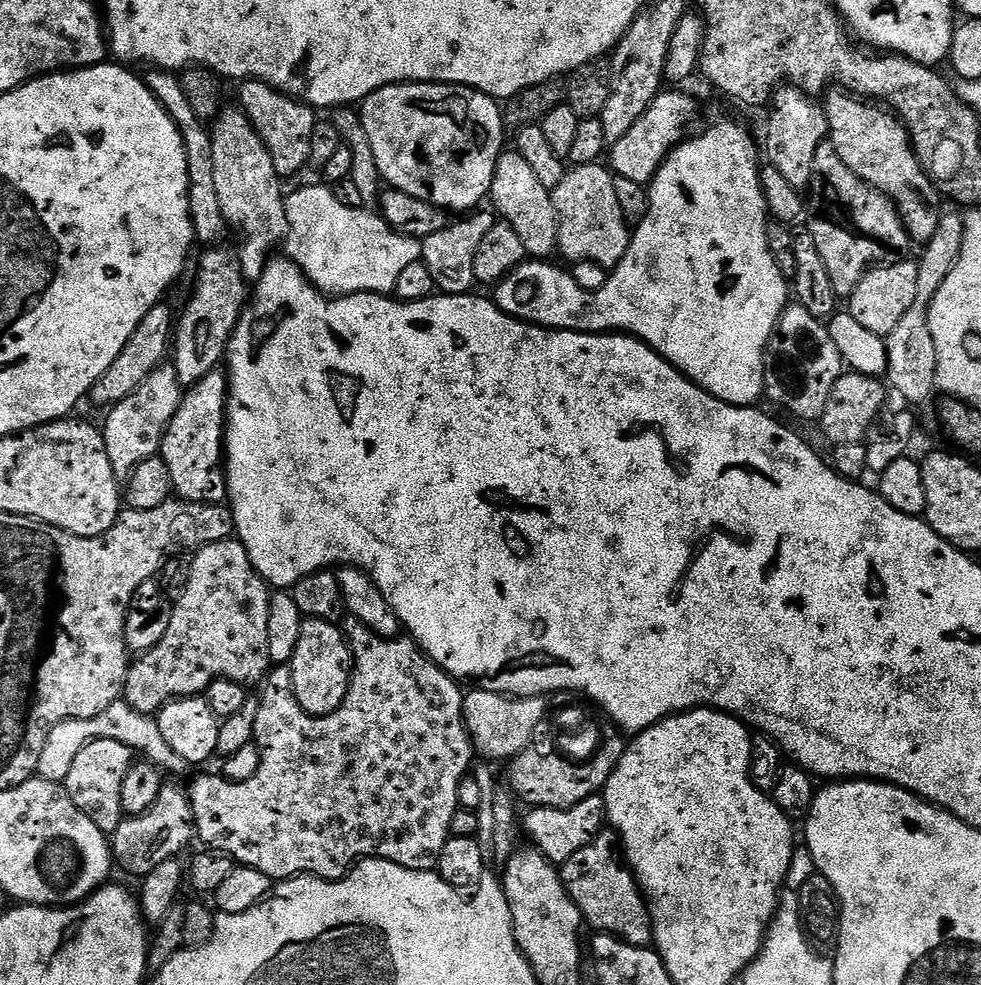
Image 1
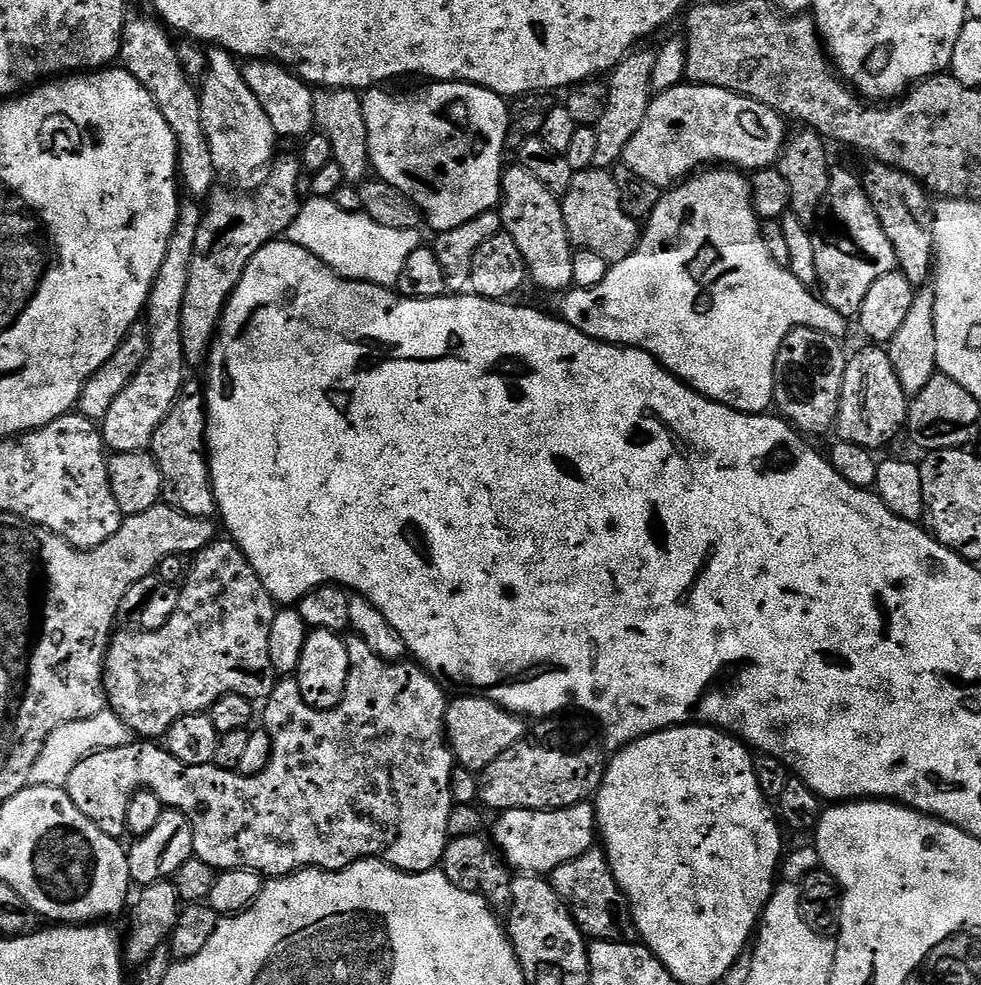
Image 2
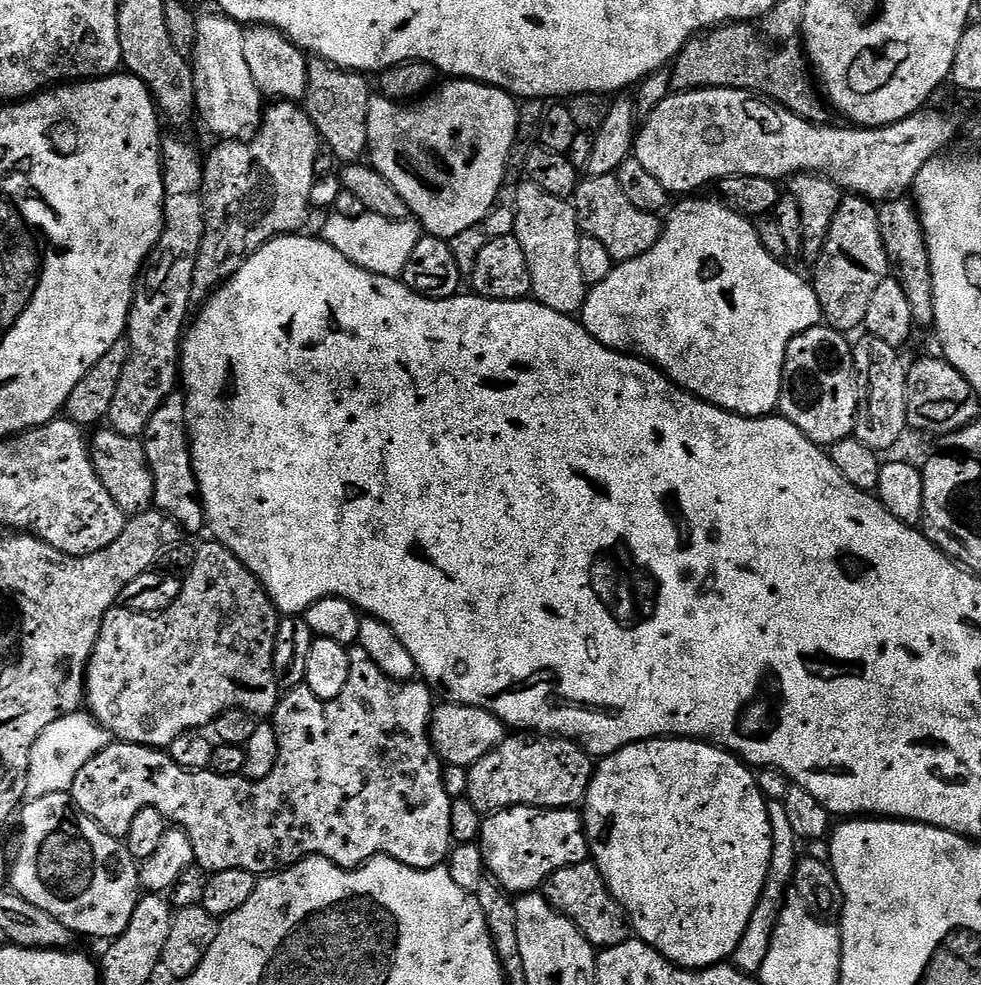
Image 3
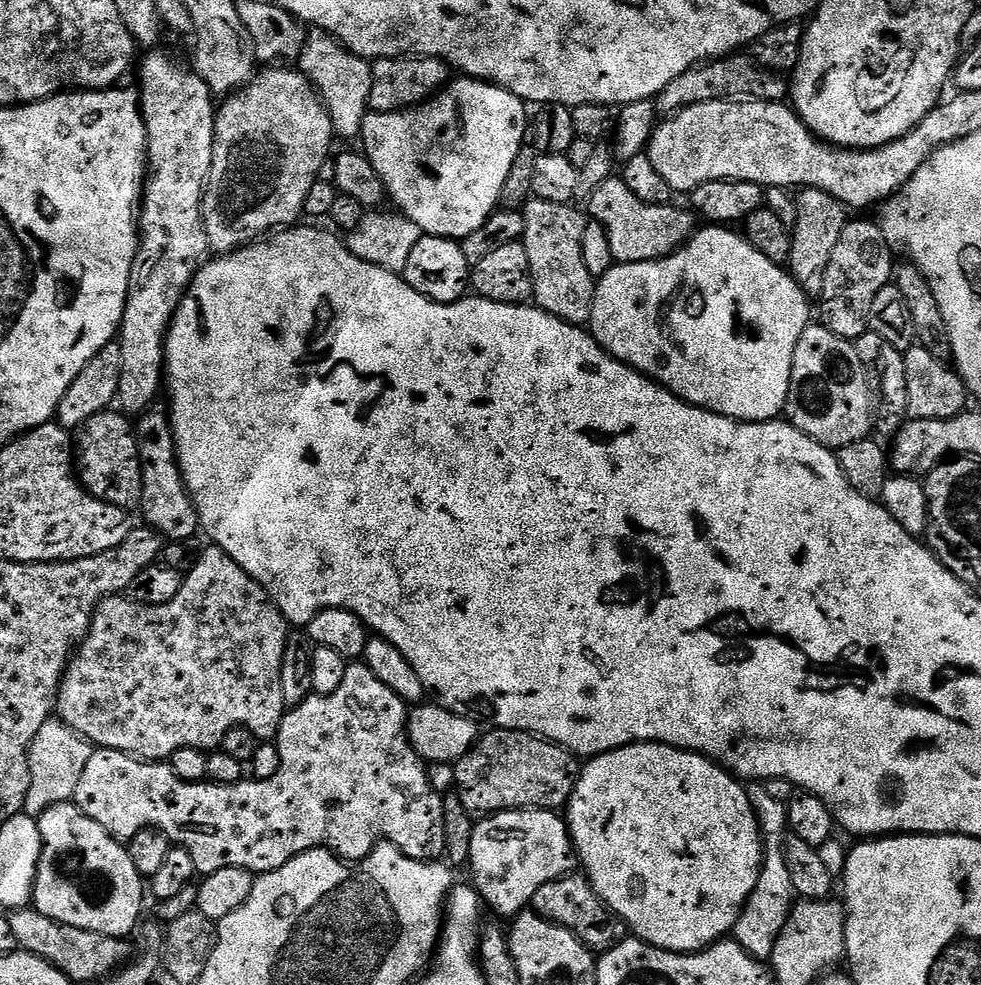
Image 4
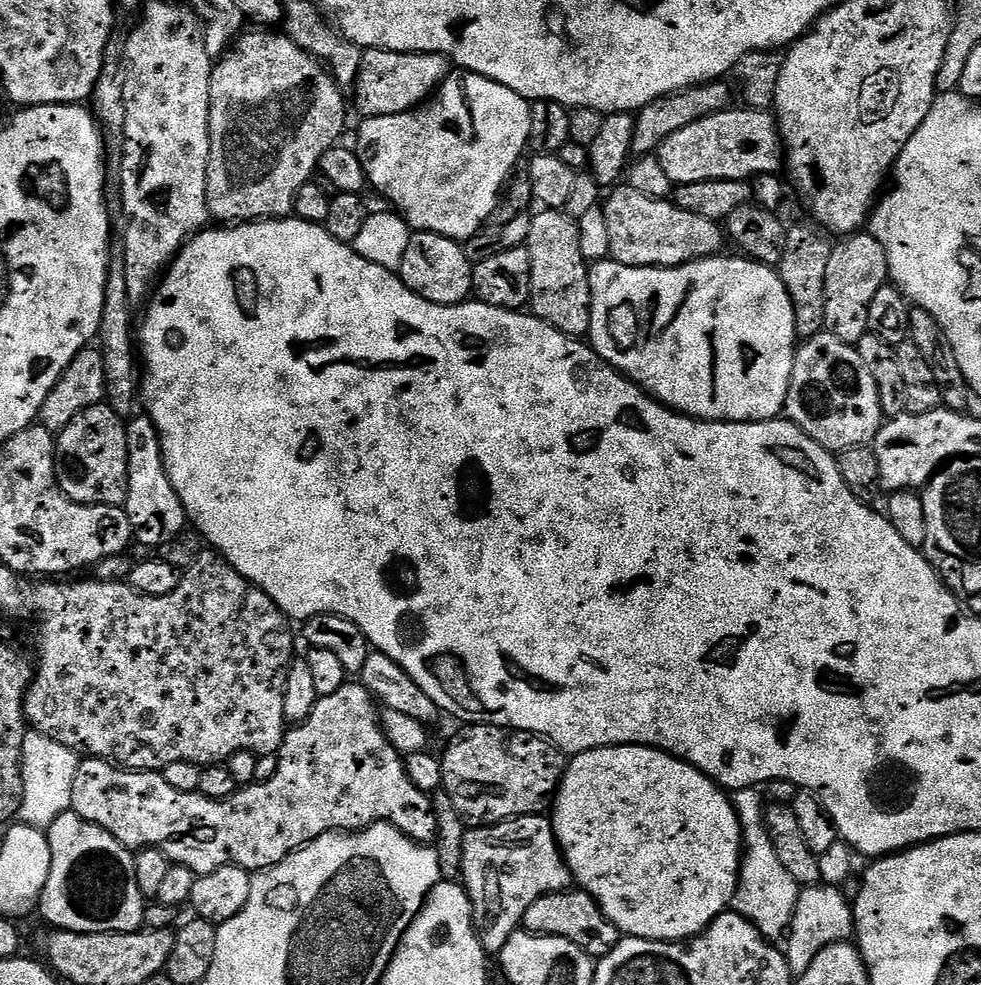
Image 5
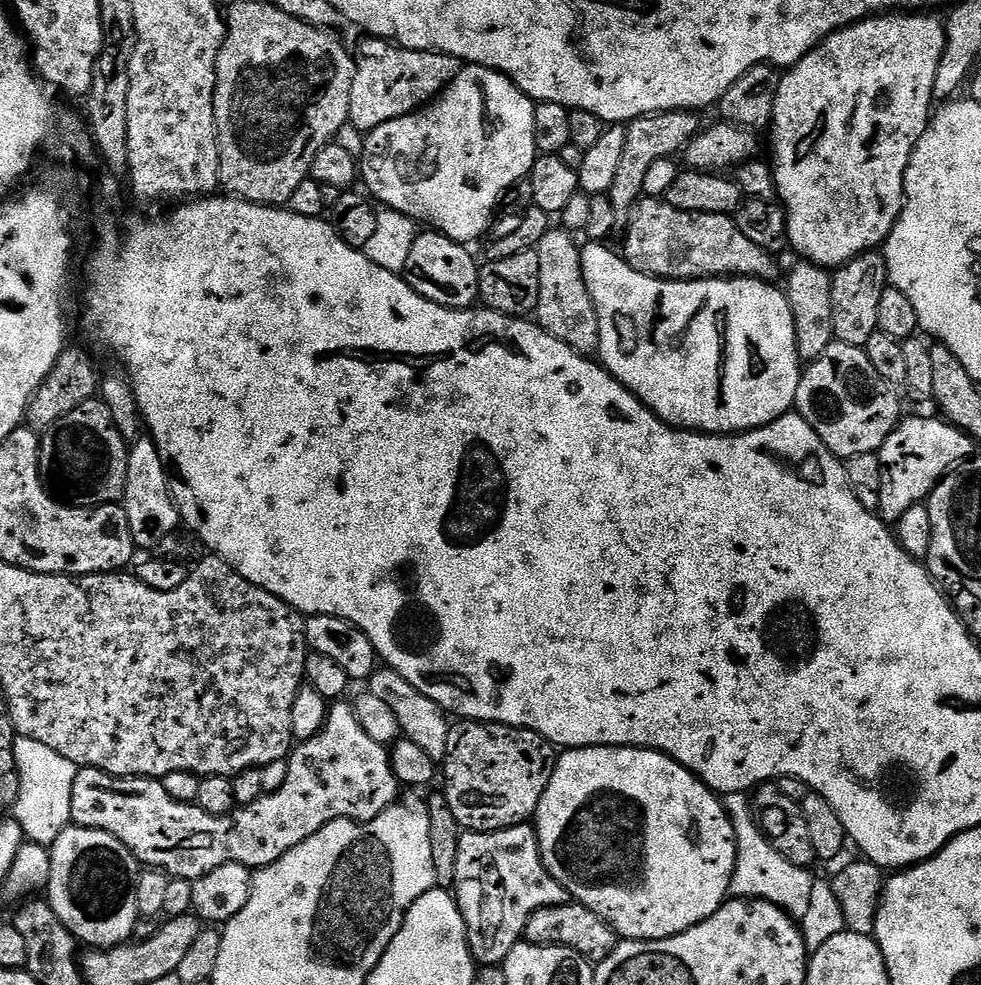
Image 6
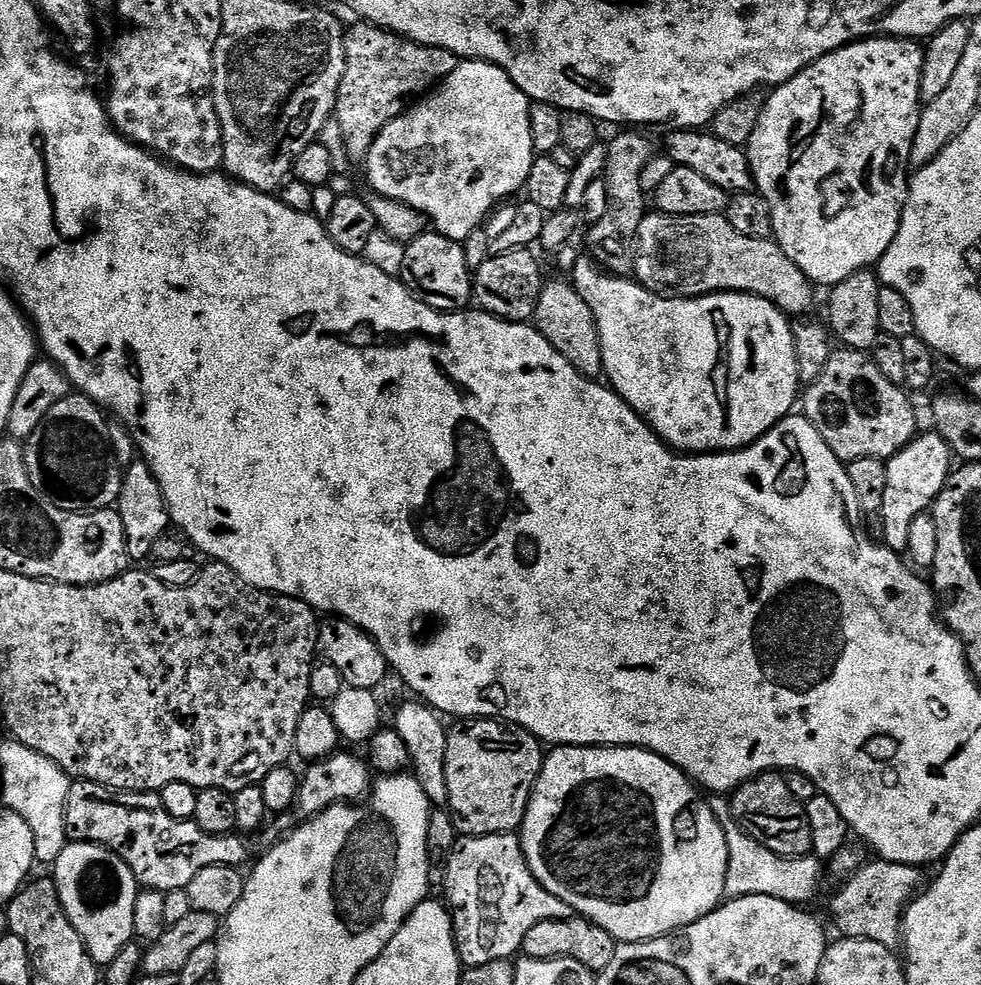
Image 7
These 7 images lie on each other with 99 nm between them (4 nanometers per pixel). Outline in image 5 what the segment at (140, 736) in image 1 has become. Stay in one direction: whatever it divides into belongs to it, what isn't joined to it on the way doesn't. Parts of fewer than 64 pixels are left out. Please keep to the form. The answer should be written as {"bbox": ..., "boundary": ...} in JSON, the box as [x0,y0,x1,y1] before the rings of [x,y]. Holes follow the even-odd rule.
{"bbox":[18,730,81,830],"boundary":[[[32,730],[25,735],[22,748],[22,802],[18,813],[19,823],[47,830],[62,813],[72,807],[74,776],[81,757],[67,748],[61,740],[46,738],[46,734]]]}

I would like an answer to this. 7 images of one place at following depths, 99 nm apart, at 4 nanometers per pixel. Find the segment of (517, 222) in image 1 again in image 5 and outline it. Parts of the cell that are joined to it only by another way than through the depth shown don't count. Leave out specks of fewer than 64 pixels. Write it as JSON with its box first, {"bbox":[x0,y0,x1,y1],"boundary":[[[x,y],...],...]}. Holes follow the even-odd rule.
{"bbox":[526,210,592,337],"boundary":[[[540,210],[537,213],[532,216],[532,229],[526,245],[528,253],[532,255],[531,315],[562,330],[562,334],[567,336],[587,337],[592,331],[592,291],[588,277],[590,264],[585,260],[579,246],[580,225],[563,210]]]}

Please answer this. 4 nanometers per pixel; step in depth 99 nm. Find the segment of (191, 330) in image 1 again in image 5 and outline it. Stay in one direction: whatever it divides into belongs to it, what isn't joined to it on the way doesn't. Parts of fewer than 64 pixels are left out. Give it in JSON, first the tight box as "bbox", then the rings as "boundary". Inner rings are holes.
{"bbox":[208,30,348,226],"boundary":[[[276,30],[245,31],[233,43],[230,51],[213,67],[210,82],[210,134],[212,135],[212,153],[208,167],[208,211],[213,221],[224,226],[246,224],[253,220],[278,220],[293,215],[296,195],[302,186],[306,186],[317,175],[320,159],[326,150],[341,143],[340,135],[344,132],[344,123],[348,120],[348,108],[344,105],[345,93],[332,73],[314,59],[309,52],[302,50],[290,37]]]}

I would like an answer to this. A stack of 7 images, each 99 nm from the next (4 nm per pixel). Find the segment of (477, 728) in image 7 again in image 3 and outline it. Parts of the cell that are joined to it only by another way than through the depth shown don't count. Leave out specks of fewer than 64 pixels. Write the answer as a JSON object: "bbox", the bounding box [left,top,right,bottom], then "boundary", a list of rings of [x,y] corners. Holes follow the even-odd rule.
{"bbox":[468,734,594,814],"boundary":[[[508,734],[490,754],[468,769],[468,794],[481,814],[504,808],[575,809],[588,793],[594,771],[593,757],[583,744],[551,734]]]}

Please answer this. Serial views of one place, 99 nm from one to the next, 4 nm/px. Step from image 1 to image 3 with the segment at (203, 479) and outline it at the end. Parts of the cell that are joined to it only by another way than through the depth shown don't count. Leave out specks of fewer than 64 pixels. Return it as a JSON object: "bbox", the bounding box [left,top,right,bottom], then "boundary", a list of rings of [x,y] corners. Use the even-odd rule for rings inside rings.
{"bbox":[142,391,205,534],"boundary":[[[183,391],[171,392],[166,398],[166,402],[162,402],[162,406],[158,406],[158,410],[154,410],[154,414],[150,418],[150,426],[146,426],[144,431],[142,443],[146,450],[148,465],[154,474],[153,505],[170,518],[174,518],[174,522],[178,522],[181,533],[192,534],[188,532],[205,531],[204,501],[200,499],[200,487],[192,465],[192,441],[188,434],[188,402]]]}

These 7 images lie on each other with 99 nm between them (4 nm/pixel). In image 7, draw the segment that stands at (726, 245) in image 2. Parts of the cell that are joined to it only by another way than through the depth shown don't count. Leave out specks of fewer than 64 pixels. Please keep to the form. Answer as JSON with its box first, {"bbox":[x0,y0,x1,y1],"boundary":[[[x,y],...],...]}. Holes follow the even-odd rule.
{"bbox":[570,254,802,454],"boundary":[[[582,254],[577,265],[570,273],[570,282],[582,294],[586,306],[596,319],[598,338],[602,346],[603,375],[607,383],[628,403],[648,425],[653,428],[669,448],[681,454],[699,454],[702,452],[733,452],[753,444],[762,438],[771,428],[797,407],[798,393],[802,385],[798,374],[798,362],[794,354],[794,338],[789,317],[776,308],[766,298],[752,296],[748,292],[714,292],[710,296],[655,296],[635,279],[606,274],[591,255]]]}

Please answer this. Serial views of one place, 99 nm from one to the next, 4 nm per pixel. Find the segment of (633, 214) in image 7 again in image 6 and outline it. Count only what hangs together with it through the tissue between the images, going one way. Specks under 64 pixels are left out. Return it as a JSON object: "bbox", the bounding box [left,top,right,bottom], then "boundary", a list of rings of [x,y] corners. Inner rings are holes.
{"bbox":[607,110,702,214],"boundary":[[[696,110],[658,112],[655,116],[640,116],[636,120],[627,121],[626,142],[622,146],[622,158],[618,158],[618,174],[614,178],[614,186],[607,194],[617,214],[631,213],[644,196],[646,173],[656,160],[667,160],[683,153],[688,143],[702,131],[700,116],[701,113]]]}

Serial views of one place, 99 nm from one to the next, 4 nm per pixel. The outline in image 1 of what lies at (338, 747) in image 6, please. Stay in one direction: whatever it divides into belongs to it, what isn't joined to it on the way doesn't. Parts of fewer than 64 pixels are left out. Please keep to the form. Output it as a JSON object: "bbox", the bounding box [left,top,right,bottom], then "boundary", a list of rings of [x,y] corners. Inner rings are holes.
{"bbox":[62,618,474,882],"boundary":[[[351,618],[345,619],[342,624],[342,631],[345,636],[348,637],[348,644],[352,648],[352,681],[348,687],[348,693],[346,698],[342,702],[342,706],[337,712],[332,712],[328,716],[311,716],[308,712],[302,710],[302,706],[296,704],[294,698],[294,690],[292,689],[292,674],[287,667],[276,666],[272,671],[268,673],[268,679],[263,685],[262,691],[264,696],[259,697],[260,709],[258,710],[258,725],[266,726],[268,724],[268,749],[265,747],[260,753],[260,765],[258,766],[258,774],[254,774],[254,778],[249,780],[230,780],[223,775],[217,774],[217,776],[200,776],[192,785],[187,785],[186,791],[188,793],[188,801],[192,803],[192,819],[194,821],[194,832],[201,840],[201,845],[207,846],[209,849],[217,852],[224,852],[227,856],[231,856],[236,861],[237,865],[245,868],[257,868],[262,870],[262,874],[266,874],[274,882],[282,880],[290,880],[293,876],[319,876],[321,880],[341,880],[343,876],[347,876],[350,869],[357,862],[365,858],[375,858],[378,860],[389,860],[394,862],[398,866],[403,868],[409,868],[410,870],[418,870],[419,872],[430,872],[437,867],[439,858],[442,857],[443,847],[446,846],[450,837],[450,818],[454,818],[457,808],[460,807],[458,802],[458,786],[464,777],[469,775],[470,769],[468,768],[472,764],[472,756],[474,757],[474,749],[472,746],[472,740],[468,736],[468,728],[464,725],[464,697],[465,693],[460,692],[461,685],[450,674],[446,674],[442,671],[429,656],[426,656],[423,650],[418,647],[416,641],[409,638],[407,635],[401,634],[396,637],[395,640],[387,640],[384,636],[374,634],[374,630],[370,630],[362,622],[353,620]],[[95,740],[82,750],[78,750],[78,758],[74,758],[66,778],[62,781],[66,794],[98,830],[106,834],[118,830],[120,821],[125,819],[122,810],[122,782],[126,782],[126,774],[132,769],[134,753],[130,746],[113,740]]]}

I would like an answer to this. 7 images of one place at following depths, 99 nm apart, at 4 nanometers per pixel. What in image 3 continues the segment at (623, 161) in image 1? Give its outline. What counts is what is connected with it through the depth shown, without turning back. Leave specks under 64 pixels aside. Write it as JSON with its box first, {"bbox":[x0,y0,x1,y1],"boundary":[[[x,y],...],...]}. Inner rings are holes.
{"bbox":[634,88,960,202],"boundary":[[[695,88],[693,92],[673,91],[657,106],[654,114],[650,114],[639,125],[636,133],[634,159],[642,162],[642,167],[654,178],[658,178],[658,182],[662,182],[662,186],[666,186],[666,190],[670,194],[676,194],[676,192],[684,192],[680,194],[692,194],[695,193],[692,192],[695,188],[704,188],[707,184],[712,183],[712,185],[715,185],[717,182],[726,179],[727,176],[757,176],[758,178],[770,178],[771,180],[780,182],[785,178],[795,176],[797,172],[815,172],[817,176],[824,176],[830,182],[837,184],[845,193],[854,196],[863,196],[865,200],[873,202],[883,202],[907,193],[904,191],[907,188],[909,191],[915,185],[918,170],[922,170],[922,166],[926,166],[926,162],[937,159],[943,153],[940,151],[955,138],[956,131],[960,128],[959,122],[950,113],[928,111],[915,112],[913,116],[908,116],[905,120],[888,124],[884,128],[861,128],[859,126],[832,128],[833,125],[831,123],[811,124],[809,120],[802,118],[798,114],[794,114],[789,108],[783,108],[781,104],[777,104],[767,98],[761,98],[759,95],[751,92],[739,92],[733,88]]]}

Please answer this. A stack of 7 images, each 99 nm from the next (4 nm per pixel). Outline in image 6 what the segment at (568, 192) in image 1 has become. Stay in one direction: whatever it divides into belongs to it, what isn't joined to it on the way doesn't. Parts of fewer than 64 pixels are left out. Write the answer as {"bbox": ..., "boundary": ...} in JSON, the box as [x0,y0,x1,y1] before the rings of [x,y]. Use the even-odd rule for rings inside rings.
{"bbox":[622,198,777,281],"boundary":[[[644,198],[632,209],[622,255],[630,267],[660,280],[711,280],[750,276],[775,281],[777,257],[754,246],[731,215],[687,212],[670,206],[664,198]]]}

